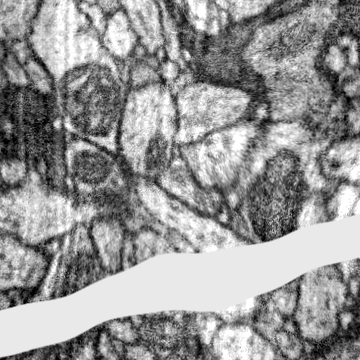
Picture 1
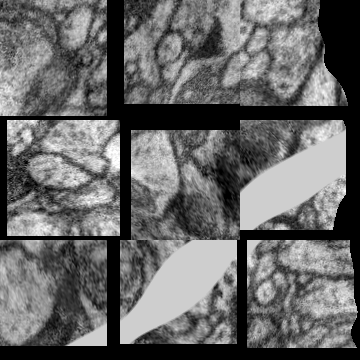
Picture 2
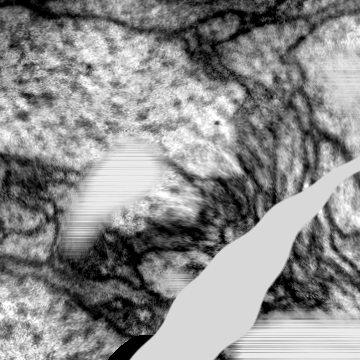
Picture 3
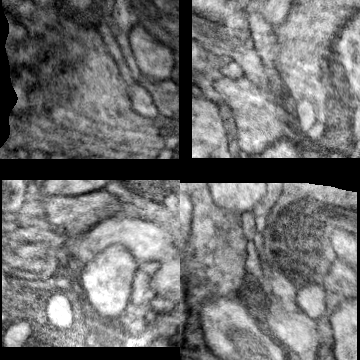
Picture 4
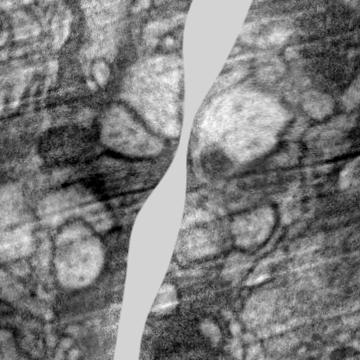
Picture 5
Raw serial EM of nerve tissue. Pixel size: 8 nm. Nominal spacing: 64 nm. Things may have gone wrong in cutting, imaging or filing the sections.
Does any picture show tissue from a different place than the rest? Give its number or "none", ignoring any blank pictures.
3

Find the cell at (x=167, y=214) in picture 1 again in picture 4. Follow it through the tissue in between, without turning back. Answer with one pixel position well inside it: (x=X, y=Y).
(x=155, y=245)

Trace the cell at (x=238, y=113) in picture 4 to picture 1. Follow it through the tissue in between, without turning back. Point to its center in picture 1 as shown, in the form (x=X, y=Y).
(x=207, y=107)

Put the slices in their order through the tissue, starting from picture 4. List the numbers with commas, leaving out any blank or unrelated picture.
4, 5, 2, 1

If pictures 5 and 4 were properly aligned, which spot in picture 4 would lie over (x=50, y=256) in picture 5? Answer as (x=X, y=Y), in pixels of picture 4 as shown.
(x=135, y=286)

